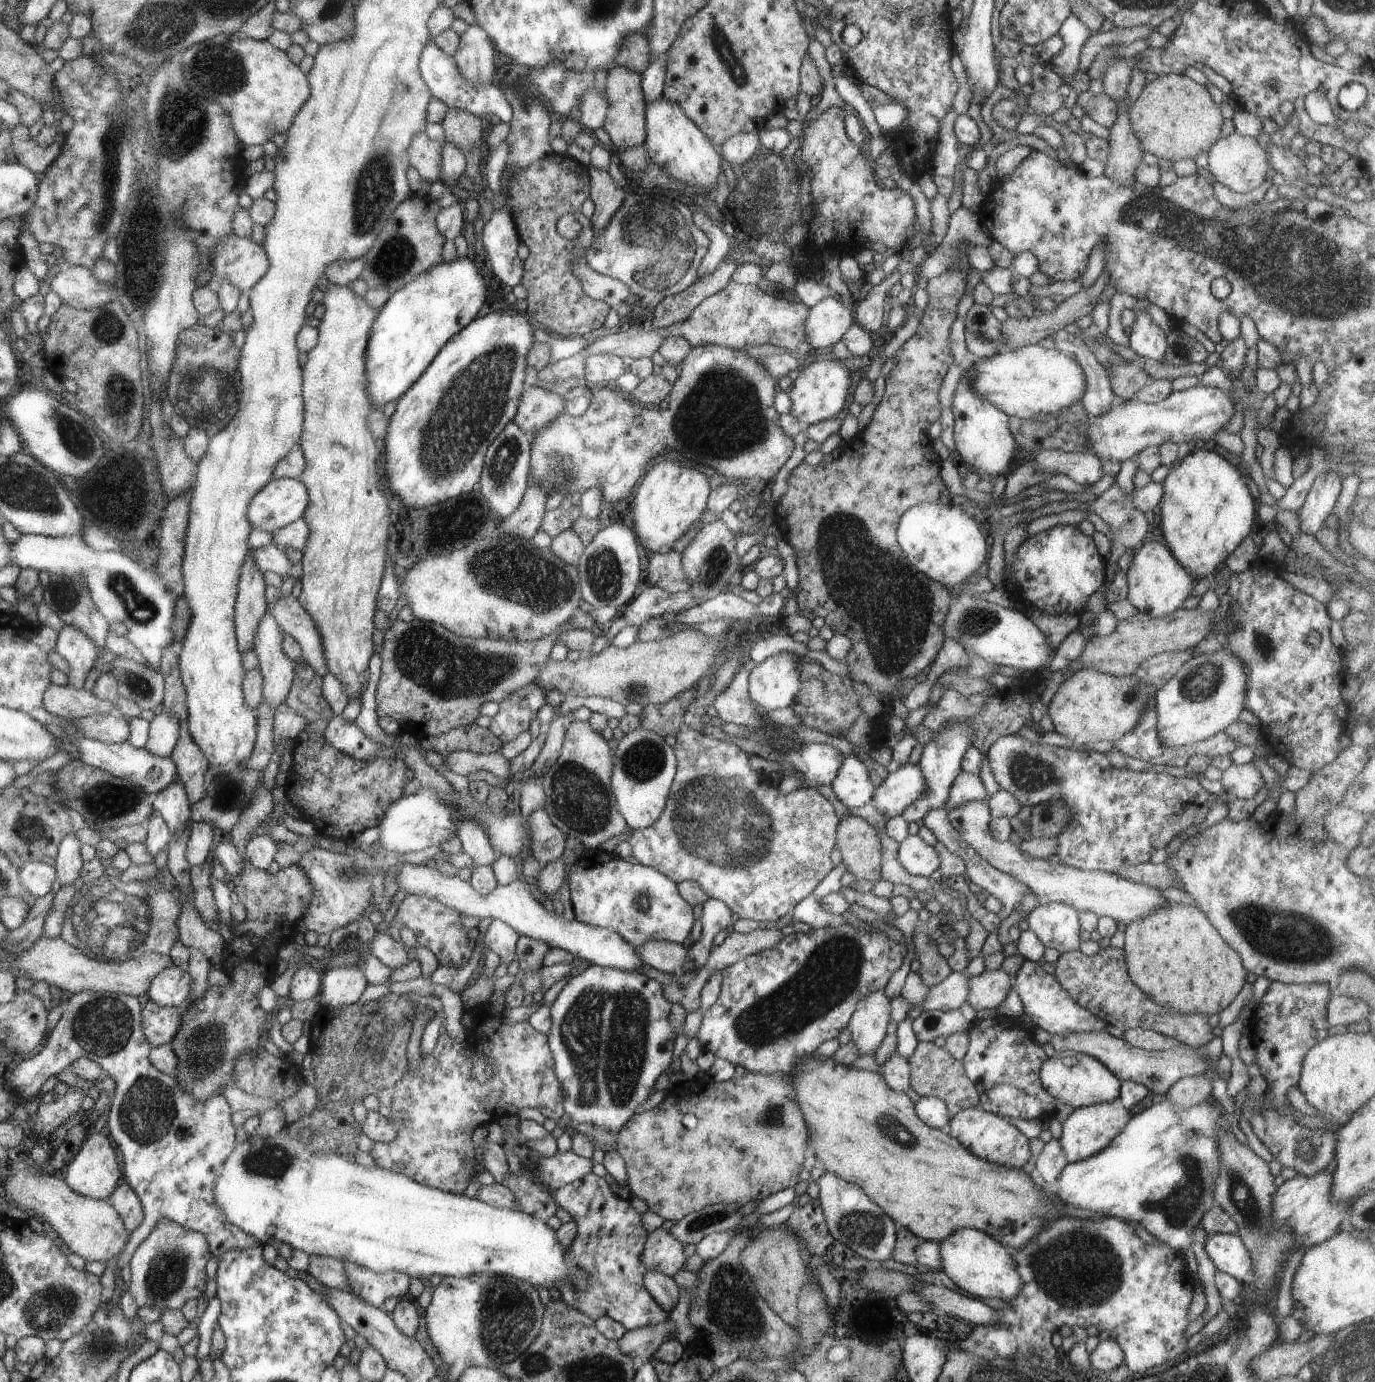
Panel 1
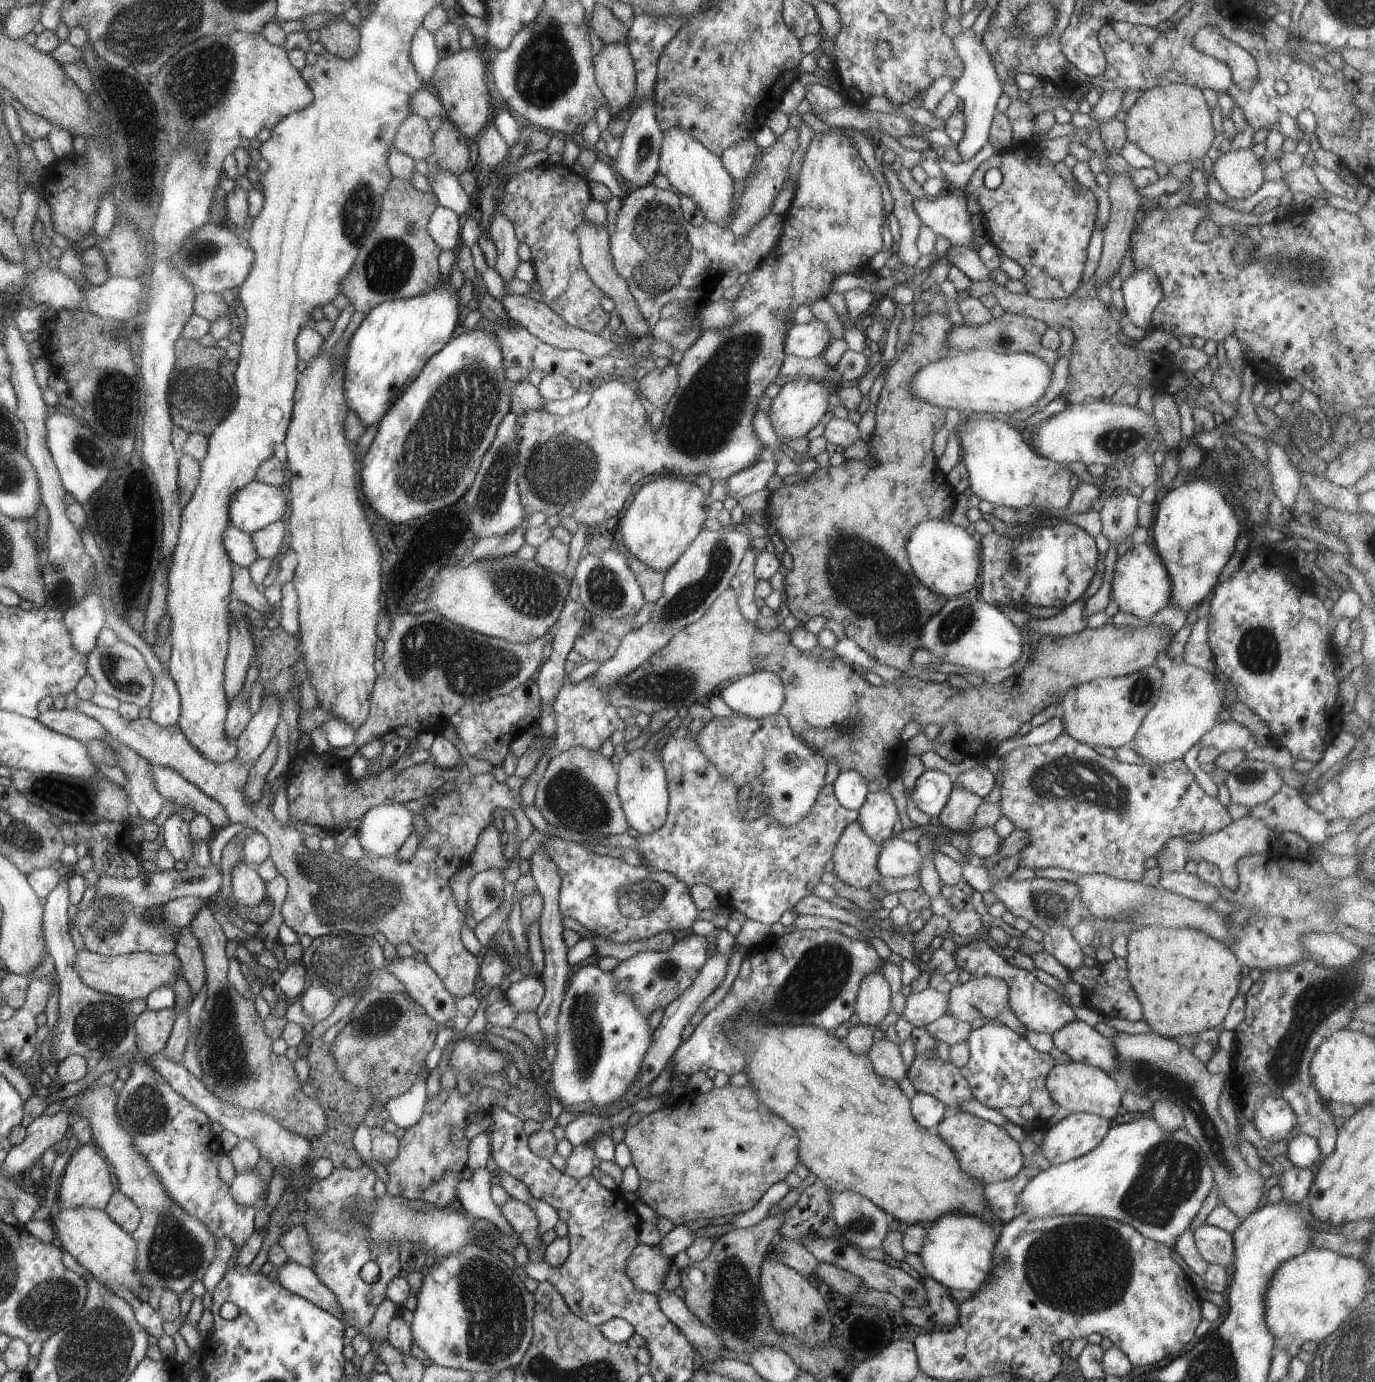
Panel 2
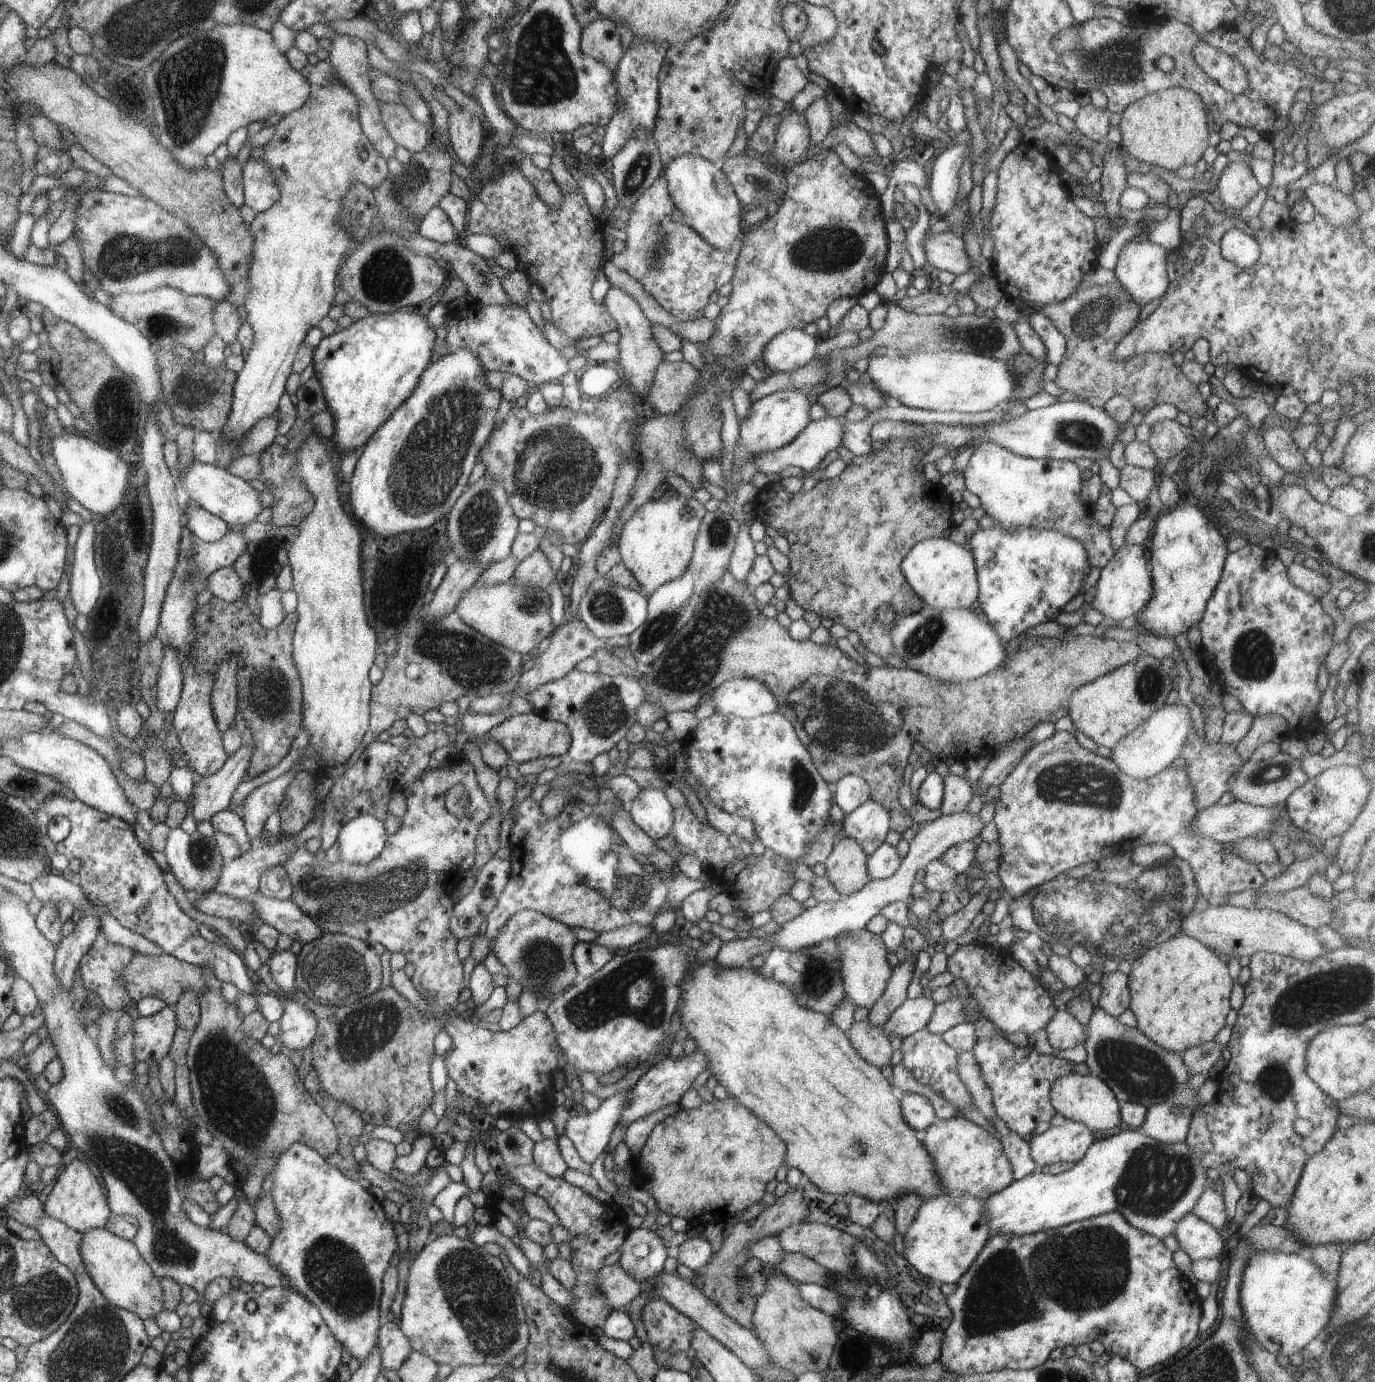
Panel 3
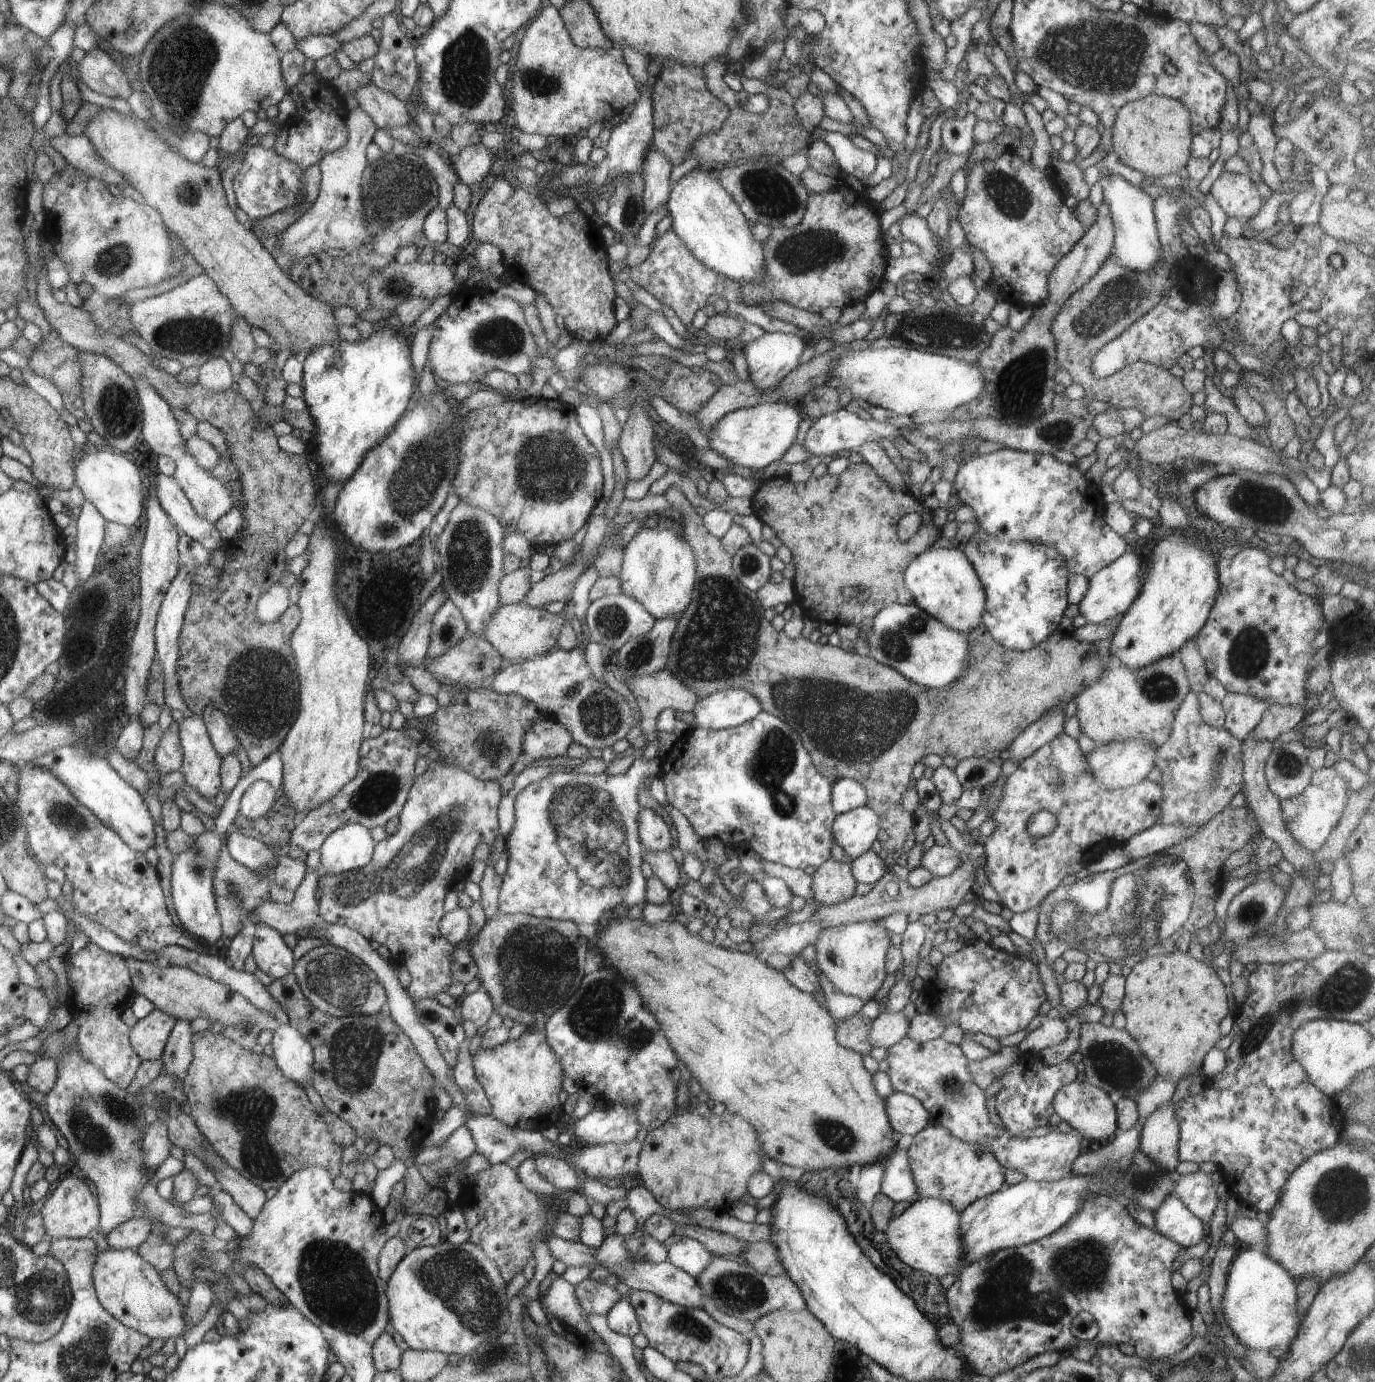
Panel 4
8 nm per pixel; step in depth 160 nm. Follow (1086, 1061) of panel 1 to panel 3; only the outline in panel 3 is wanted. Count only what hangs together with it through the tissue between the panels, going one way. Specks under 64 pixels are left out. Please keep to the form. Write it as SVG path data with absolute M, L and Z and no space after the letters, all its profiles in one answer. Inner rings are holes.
M1075 1071L1068 1072L1054 1080L1050 1090L1050 1101L1055 1113L1062 1114L1066 1119L1082 1122L1094 1131L1108 1130L1114 1126L1121 1128L1120 1102L1110 1090L1110 1086L1091 1073L1080 1075Z

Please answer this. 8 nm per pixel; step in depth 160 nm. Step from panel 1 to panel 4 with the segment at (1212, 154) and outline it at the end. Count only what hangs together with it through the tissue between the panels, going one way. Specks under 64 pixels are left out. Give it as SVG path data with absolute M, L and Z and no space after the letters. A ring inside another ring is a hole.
M1219 170L1215 180L1209 193L1228 217L1247 222L1260 212L1264 202L1250 176Z

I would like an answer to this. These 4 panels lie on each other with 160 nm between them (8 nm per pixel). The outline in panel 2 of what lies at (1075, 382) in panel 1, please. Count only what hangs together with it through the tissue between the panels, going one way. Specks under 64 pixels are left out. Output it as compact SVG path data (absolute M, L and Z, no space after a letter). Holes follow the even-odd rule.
M968 350L965 352L956 352L954 356L936 360L932 364L928 364L926 368L922 368L908 384L910 392L924 400L930 402L934 406L940 406L944 409L954 409L958 411L962 417L968 417L972 414L980 415L996 414L996 416L1004 417L1017 411L1029 410L1029 406L1035 406L1038 401L1045 396L1048 385L1051 382L1054 372L1048 363L1042 360L1037 354L1030 354L1030 352L1012 352L1005 354L998 354L996 352L986 350Z

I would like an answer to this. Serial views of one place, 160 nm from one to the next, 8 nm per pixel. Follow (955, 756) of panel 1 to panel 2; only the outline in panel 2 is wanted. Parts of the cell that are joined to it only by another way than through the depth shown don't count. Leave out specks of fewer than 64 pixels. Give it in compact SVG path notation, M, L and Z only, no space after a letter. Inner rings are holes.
M926 770L914 786L912 800L916 807L930 817L939 816L954 790L952 776L941 770Z

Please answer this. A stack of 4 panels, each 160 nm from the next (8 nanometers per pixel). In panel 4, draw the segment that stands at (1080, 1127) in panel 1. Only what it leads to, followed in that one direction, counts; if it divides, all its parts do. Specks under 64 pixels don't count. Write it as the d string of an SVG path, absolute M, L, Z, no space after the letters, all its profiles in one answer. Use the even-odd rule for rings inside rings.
M904 1036L888 1049L887 1059L889 1068L886 1074L890 1077L891 1087L894 1091L917 1098L930 1113L930 1123L945 1128L950 1135L962 1142L984 1147L996 1157L1004 1170L1008 1168L1018 1170L1024 1174L1026 1179L1038 1182L1057 1181L1066 1177L1078 1176L1073 1174L1072 1163L1078 1158L1082 1136L1078 1132L1063 1134L1054 1129L1043 1137L1021 1138L1013 1135L1008 1129L994 1125L988 1115L987 1097L984 1095L984 1090L973 1081L971 1070L968 1068L969 1060L960 1046L948 1043L941 1037L917 1043L909 1039L908 1036Z

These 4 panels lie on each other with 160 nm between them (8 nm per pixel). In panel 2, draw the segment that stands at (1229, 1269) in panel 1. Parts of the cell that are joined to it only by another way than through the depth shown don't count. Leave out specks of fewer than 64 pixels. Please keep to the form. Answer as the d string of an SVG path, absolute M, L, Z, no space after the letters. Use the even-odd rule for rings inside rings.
M1202 1224L1192 1234L1196 1248L1206 1262L1227 1269L1234 1262L1234 1238L1226 1230Z

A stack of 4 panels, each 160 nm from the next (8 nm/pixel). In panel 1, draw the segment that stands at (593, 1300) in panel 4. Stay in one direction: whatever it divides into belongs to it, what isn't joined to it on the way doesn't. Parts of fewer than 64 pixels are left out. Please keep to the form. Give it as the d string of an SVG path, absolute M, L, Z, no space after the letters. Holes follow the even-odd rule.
M660 1228L649 1232L641 1254L645 1270L658 1271L673 1277L684 1268L687 1259L684 1256L684 1247L667 1230Z

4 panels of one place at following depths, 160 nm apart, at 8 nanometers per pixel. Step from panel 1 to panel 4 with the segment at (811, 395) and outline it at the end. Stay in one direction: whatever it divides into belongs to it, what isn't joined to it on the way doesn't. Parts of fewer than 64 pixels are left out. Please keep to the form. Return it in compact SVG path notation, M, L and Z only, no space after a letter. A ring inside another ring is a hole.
M766 402L751 408L737 409L726 414L714 428L708 432L712 451L736 466L763 471L772 462L782 459L788 449L796 442L800 423L804 416L798 403Z

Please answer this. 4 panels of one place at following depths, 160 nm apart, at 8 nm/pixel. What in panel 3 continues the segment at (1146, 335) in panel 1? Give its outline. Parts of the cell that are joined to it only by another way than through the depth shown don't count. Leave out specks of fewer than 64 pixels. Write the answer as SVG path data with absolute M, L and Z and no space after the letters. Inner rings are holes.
M1144 232L1136 238L1132 238L1126 246L1121 249L1118 263L1114 268L1114 274L1122 288L1130 294L1130 298L1140 306L1162 297L1168 289L1169 279L1166 270L1166 250L1158 244L1152 244L1148 240L1149 232Z

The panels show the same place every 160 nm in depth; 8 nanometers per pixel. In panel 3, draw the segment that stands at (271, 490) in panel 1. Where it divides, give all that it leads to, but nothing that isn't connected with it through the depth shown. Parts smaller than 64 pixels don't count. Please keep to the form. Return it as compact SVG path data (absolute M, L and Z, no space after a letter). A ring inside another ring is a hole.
M194 459L194 462L182 472L181 482L182 488L196 505L213 516L222 518L228 525L256 522L258 514L264 509L259 500L260 492L253 488L249 481L241 480L224 468L216 468L212 464L202 464Z

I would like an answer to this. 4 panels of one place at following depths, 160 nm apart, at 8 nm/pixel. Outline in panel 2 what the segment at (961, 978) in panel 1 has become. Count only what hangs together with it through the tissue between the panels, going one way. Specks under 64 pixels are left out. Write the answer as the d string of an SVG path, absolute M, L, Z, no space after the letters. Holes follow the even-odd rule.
M926 988L923 992L911 993L906 1000L906 1008L899 1015L910 1022L914 1029L924 1027L934 1020L945 1016L950 1004L950 994Z

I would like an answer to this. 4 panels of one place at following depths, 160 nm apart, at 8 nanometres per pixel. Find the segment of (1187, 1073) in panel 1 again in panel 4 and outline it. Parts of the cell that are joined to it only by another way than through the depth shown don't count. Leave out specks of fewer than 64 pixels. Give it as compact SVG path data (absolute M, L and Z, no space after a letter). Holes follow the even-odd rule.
M1046 1019L1040 1026L1029 1032L1017 1046L1021 1051L1038 1053L1043 1048L1056 1046L1066 1040L1068 1036L1067 1023L1061 1019Z

